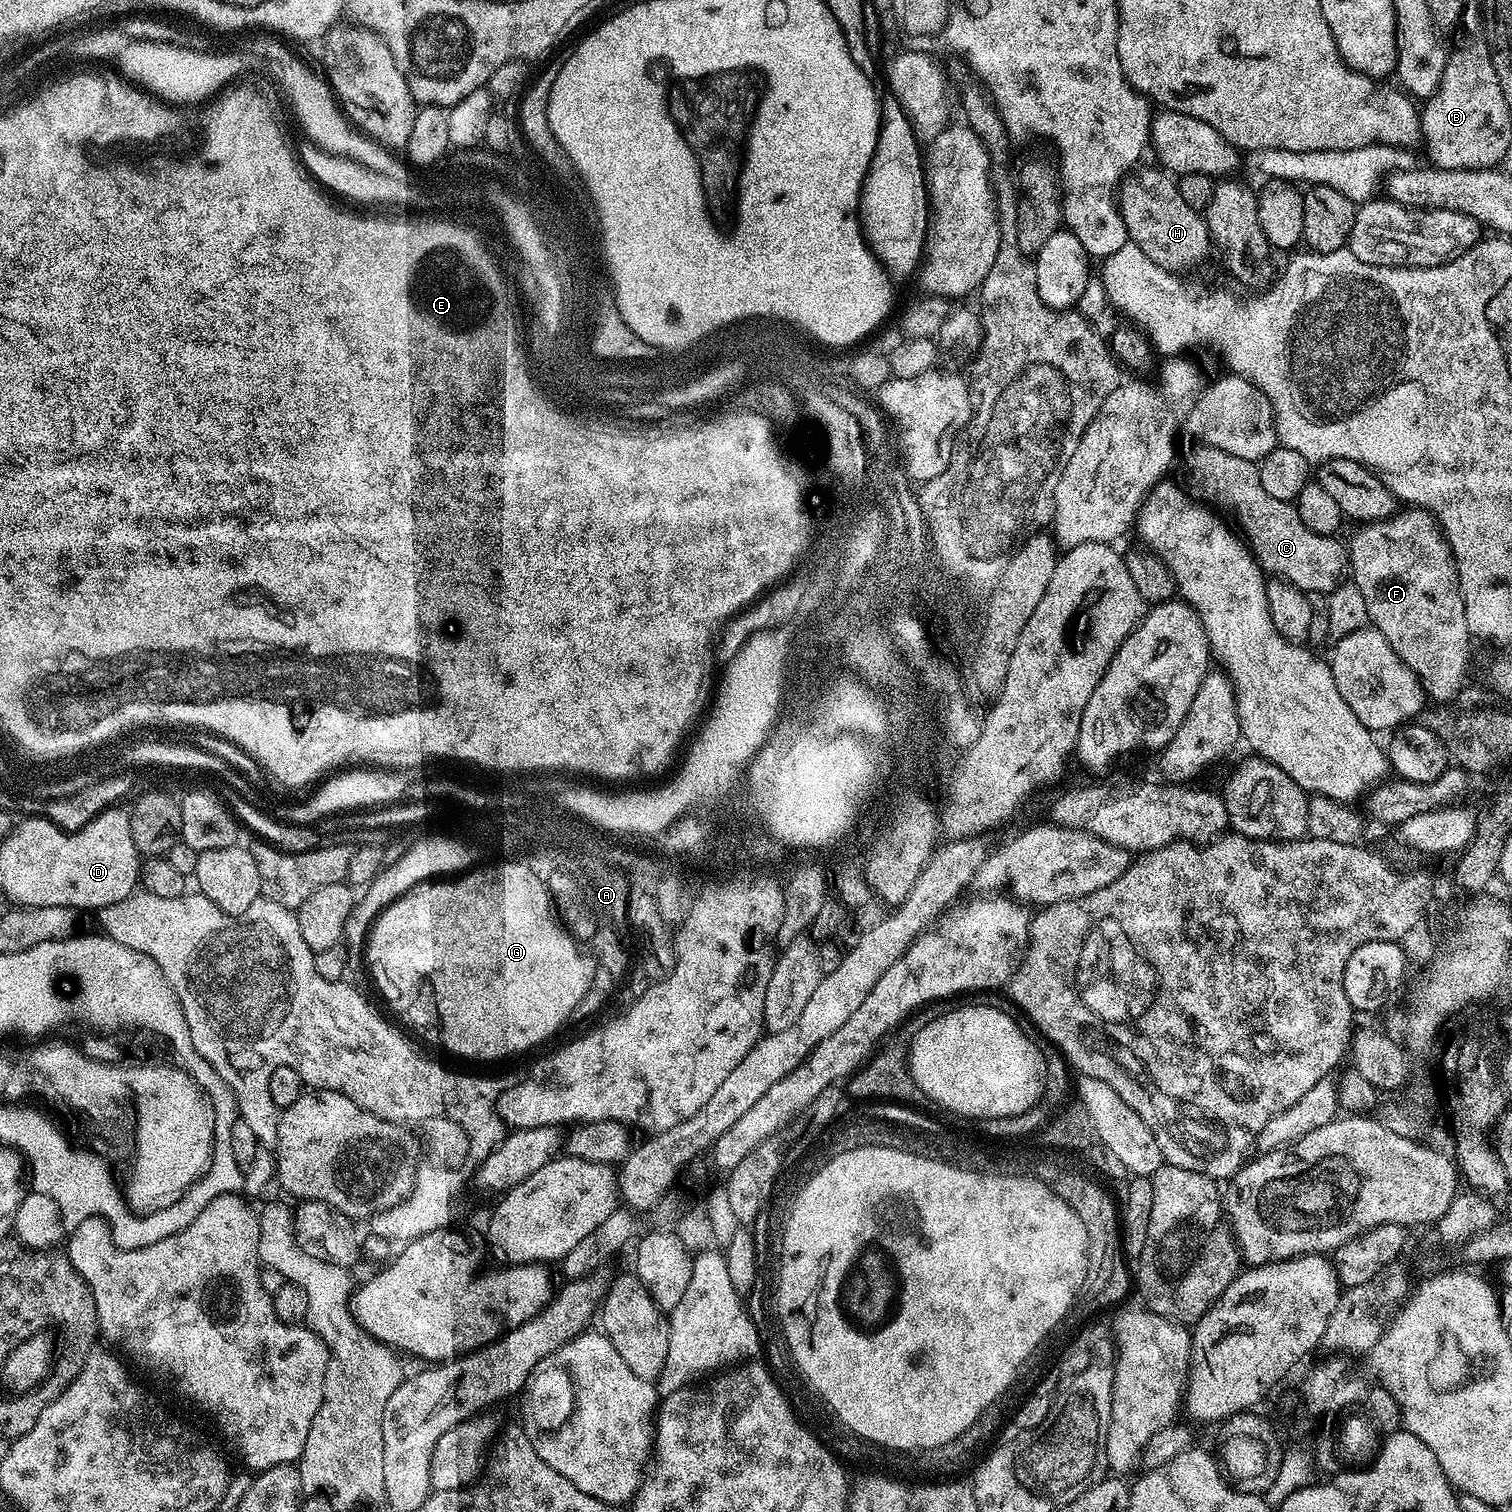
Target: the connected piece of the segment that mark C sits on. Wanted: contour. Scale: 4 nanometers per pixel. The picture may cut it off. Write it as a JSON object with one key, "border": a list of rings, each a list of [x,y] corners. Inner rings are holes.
{"border":[[[1196,446],[1196,449],[1188,456],[1188,488],[1187,491],[1193,497],[1201,496],[1201,498],[1196,497],[1201,501],[1213,500],[1218,507],[1225,508],[1226,511],[1236,515],[1237,522],[1244,527],[1243,535],[1246,537],[1247,547],[1255,556],[1256,563],[1269,577],[1288,581],[1289,584],[1305,594],[1313,594],[1312,592],[1327,594],[1332,591],[1334,586],[1341,583],[1340,575],[1343,574],[1344,568],[1346,572],[1345,545],[1343,548],[1336,536],[1314,534],[1314,530],[1310,530],[1302,522],[1295,503],[1279,500],[1266,494],[1266,490],[1262,490],[1260,469],[1253,461],[1246,458],[1234,458],[1234,454],[1226,454],[1217,448]]]}

